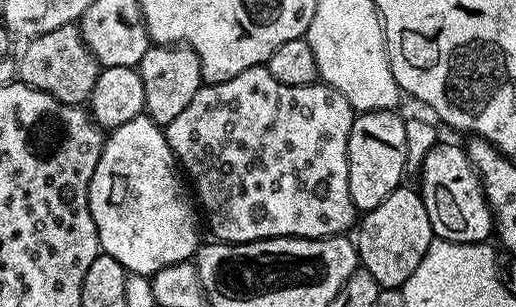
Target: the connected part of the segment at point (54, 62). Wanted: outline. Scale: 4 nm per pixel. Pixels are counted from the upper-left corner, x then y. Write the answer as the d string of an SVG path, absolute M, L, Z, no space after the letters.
M77 23L59 25L59 29L51 29L51 33L43 33L30 39L22 47L25 48L22 49L21 55L16 56L17 79L20 82L72 107L88 104L91 89L95 89L95 81L102 66L87 49Z

